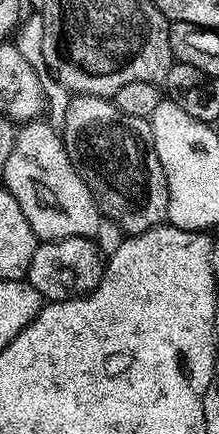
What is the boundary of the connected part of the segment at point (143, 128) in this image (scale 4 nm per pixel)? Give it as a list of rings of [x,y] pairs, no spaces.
[[[71,96],[65,117],[65,126],[61,131],[63,145],[85,186],[93,194],[95,204],[106,219],[111,220],[127,236],[137,236],[155,228],[167,220],[169,190],[165,170],[157,158],[153,146],[150,119],[131,117],[107,98],[101,96]]]

